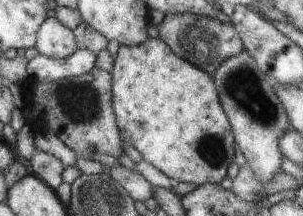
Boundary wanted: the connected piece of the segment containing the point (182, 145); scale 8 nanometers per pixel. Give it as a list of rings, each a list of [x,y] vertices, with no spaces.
[[[148,37],[142,44],[133,47],[119,46],[117,54],[113,59],[113,68],[110,71],[111,76],[111,105],[114,113],[117,129],[119,130],[122,142],[125,145],[131,145],[142,156],[142,160],[150,163],[163,175],[173,179],[177,183],[191,183],[196,187],[207,184],[218,184],[226,176],[228,165],[233,161],[235,154],[234,139],[229,129],[228,119],[219,106],[219,98],[214,86],[214,81],[211,76],[208,76],[204,70],[200,70],[197,66],[190,64],[187,60],[182,60],[180,57],[172,54],[169,46],[160,39],[151,39]]]

